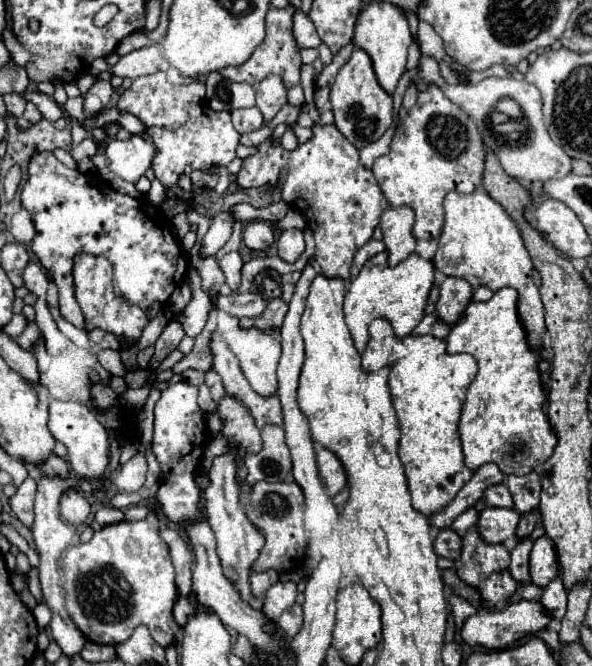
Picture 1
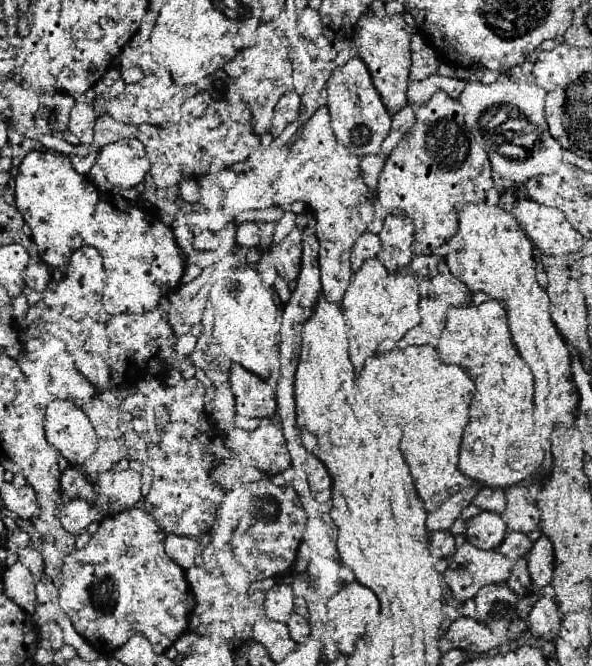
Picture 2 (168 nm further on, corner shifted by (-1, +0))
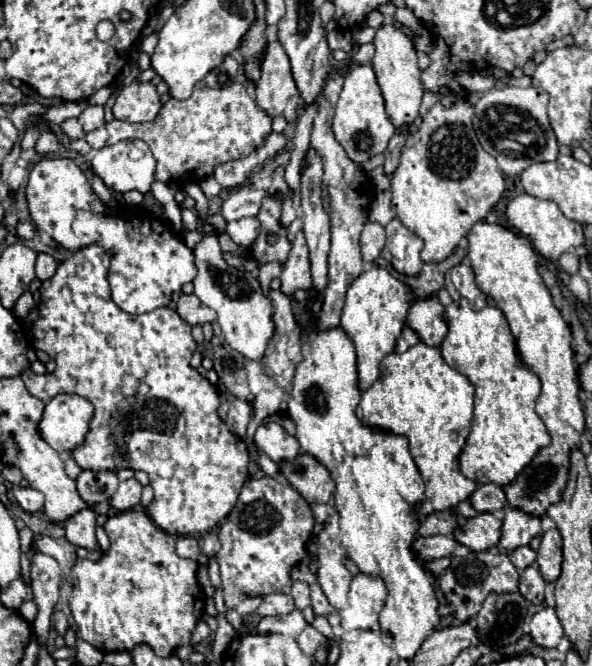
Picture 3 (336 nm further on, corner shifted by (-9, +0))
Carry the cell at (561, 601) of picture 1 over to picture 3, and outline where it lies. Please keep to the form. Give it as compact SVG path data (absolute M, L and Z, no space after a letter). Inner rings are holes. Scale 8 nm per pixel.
M543 607L531 617L531 637L541 647L557 647L563 637L563 627L555 607Z

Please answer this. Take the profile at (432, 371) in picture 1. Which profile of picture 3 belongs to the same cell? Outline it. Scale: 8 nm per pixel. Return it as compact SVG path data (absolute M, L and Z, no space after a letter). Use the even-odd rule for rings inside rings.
M425 343L413 345L405 353L389 353L387 357L383 357L379 379L369 389L365 389L361 395L361 403L357 407L357 417L365 425L377 425L383 431L405 435L409 439L411 455L425 481L427 499L423 501L423 505L419 509L421 517L427 517L435 511L447 511L447 509L459 505L461 501L467 501L471 497L471 493L477 489L477 483L467 479L459 471L459 455L471 433L473 395L475 395L475 387L471 385L471 381L445 363L439 347L429 347Z

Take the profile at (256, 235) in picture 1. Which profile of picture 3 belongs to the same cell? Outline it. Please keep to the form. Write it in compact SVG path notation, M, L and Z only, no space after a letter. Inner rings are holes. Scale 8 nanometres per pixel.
M239 219L239 221L227 223L225 231L239 247L249 249L261 231L261 223L257 219Z

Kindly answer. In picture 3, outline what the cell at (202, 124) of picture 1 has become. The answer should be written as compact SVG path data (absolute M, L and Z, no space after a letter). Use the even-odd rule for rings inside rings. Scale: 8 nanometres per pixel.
M201 81L195 85L189 99L177 101L171 97L155 121L125 123L113 119L101 129L88 133L85 140L93 149L103 149L115 145L119 139L143 139L157 159L157 181L201 181L203 177L213 175L213 169L217 165L247 157L265 143L265 137L271 131L271 117L255 103L247 91L249 87L237 81L225 89L211 89Z

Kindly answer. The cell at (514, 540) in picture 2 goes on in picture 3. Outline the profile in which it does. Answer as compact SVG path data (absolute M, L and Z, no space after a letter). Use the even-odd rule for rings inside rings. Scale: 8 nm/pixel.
M521 545L521 547L517 547L509 557L511 557L513 565L521 571L521 569L525 569L525 567L529 567L529 565L533 565L533 563L535 563L537 553L535 553L529 545Z

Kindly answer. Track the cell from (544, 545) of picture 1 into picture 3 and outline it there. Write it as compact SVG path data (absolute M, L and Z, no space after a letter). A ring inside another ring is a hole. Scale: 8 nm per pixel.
M549 529L543 533L541 547L537 551L537 565L545 581L555 581L561 575L562 537L557 529Z

